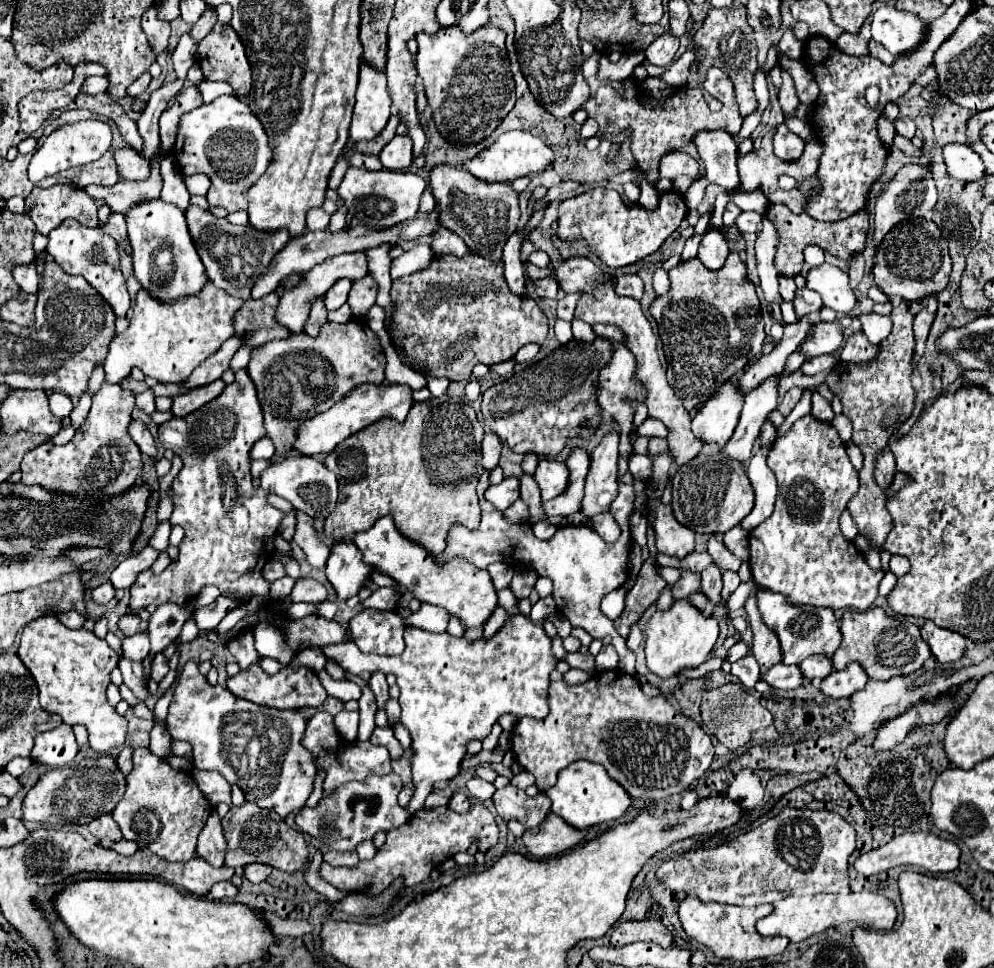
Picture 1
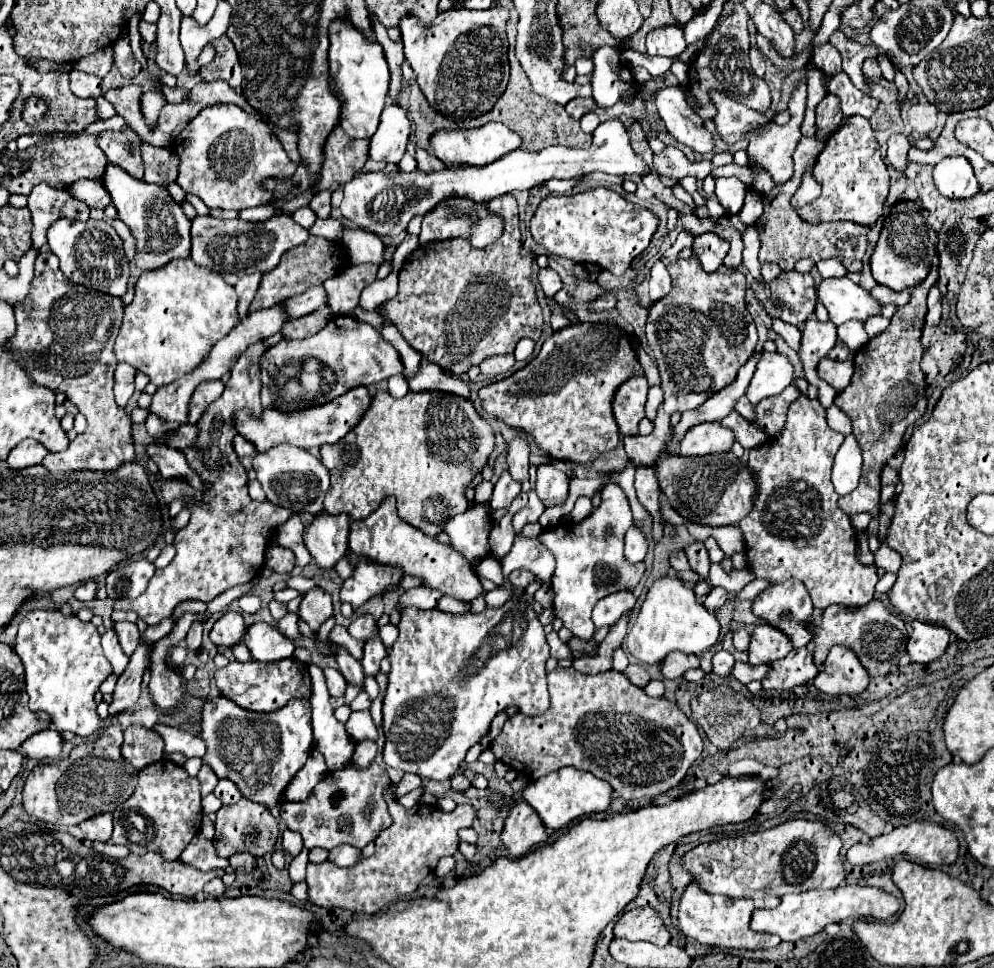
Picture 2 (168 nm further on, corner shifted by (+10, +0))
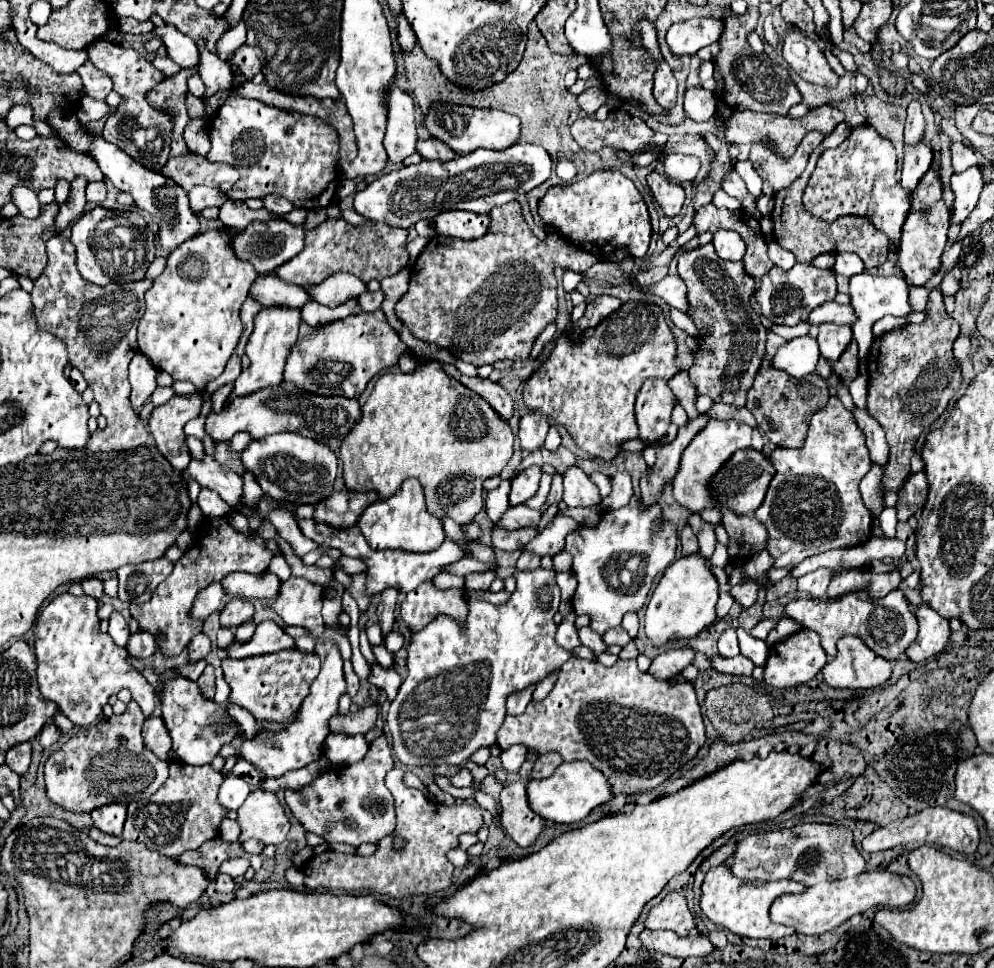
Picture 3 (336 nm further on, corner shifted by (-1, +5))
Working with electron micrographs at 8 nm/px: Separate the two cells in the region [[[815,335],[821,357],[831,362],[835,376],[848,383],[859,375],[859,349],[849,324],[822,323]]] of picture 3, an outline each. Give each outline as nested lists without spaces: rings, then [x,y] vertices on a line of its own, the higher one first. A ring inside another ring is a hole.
[[[822,323],[815,330],[821,357],[833,364],[852,341],[853,332],[849,324]]]
[[[854,338],[841,353],[840,358],[832,364],[833,374],[848,383],[859,375],[859,349]]]

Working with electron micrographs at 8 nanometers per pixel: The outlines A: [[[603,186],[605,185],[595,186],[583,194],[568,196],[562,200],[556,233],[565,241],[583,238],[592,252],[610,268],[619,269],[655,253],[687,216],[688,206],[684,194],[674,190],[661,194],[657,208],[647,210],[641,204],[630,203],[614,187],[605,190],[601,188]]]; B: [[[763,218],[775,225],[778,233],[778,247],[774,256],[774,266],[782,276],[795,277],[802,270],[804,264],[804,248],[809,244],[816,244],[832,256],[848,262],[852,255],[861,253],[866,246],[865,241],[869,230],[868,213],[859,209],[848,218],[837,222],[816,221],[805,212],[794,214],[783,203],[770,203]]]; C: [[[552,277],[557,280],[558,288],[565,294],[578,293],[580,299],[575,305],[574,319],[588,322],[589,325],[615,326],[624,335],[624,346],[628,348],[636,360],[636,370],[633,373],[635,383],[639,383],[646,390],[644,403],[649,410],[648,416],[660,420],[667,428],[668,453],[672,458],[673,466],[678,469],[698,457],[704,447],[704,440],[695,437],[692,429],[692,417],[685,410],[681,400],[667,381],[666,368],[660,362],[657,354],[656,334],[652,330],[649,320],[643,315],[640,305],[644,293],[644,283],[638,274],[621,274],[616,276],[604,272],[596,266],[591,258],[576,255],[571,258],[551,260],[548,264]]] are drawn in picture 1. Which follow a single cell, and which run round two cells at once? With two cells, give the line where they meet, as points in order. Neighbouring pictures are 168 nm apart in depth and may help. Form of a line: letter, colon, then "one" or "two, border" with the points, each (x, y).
A: one
B: one
C: two, border (616, 278), (614, 291), (618, 295), (630, 296), (639, 301)

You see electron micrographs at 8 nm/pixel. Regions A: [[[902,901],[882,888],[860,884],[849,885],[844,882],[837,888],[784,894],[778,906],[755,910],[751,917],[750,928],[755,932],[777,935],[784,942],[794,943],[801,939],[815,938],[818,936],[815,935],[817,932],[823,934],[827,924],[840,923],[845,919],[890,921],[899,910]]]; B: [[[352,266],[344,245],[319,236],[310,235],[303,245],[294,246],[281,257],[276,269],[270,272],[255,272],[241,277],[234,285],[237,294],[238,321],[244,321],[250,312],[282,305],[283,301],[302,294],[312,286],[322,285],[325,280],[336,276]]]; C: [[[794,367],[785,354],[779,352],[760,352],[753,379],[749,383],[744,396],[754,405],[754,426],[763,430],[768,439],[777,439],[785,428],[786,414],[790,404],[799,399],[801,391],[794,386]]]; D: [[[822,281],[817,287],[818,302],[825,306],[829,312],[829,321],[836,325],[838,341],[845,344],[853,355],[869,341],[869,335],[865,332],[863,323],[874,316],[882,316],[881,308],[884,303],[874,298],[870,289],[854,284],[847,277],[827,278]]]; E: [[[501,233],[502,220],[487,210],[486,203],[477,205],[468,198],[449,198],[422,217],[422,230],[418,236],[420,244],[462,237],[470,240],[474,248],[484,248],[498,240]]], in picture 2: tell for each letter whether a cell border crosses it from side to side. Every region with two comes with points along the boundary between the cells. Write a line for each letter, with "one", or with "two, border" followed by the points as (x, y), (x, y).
A: one
B: two, border (263, 273), (249, 306), (250, 311)
C: two, border (793, 384), (787, 385), (776, 395), (761, 398), (754, 405)
D: two, border (862, 323), (857, 319), (848, 319), (836, 326)
E: one

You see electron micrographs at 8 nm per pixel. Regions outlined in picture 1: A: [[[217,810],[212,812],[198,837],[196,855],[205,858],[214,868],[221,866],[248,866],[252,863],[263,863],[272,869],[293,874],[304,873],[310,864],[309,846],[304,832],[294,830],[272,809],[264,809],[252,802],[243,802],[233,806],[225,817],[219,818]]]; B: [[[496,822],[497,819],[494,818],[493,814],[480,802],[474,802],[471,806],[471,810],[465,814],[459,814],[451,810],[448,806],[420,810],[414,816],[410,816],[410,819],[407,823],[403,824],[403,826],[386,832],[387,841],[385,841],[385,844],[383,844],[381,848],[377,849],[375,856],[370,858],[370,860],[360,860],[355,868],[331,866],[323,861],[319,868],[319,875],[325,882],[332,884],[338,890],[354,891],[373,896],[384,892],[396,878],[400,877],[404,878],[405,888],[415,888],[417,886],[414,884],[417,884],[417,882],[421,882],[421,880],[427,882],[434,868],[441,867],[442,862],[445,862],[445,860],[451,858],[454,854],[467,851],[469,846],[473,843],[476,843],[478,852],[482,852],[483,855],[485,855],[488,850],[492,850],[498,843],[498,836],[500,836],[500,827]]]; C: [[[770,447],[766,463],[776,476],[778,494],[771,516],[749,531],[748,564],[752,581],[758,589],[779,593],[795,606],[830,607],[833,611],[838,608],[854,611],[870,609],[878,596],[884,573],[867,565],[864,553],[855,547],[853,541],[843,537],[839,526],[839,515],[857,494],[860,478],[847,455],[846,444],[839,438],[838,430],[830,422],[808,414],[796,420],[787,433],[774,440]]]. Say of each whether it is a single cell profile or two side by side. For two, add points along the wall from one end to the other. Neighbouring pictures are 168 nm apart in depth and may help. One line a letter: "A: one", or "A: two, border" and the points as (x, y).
A: two, border (222, 819), (220, 821), (222, 832), (227, 842), (224, 865)
B: one
C: one

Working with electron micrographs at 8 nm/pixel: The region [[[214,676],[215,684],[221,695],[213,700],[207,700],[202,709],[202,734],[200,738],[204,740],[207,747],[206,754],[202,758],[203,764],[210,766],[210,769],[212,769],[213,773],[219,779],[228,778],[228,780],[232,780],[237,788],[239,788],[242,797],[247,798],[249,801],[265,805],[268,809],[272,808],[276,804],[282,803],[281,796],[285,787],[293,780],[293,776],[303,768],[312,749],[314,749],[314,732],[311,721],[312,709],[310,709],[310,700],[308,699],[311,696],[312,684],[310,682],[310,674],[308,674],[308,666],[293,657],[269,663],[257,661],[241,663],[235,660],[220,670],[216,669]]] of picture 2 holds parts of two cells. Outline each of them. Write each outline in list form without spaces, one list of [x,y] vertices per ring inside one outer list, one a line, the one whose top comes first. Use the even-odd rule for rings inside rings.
[[[293,657],[269,663],[257,661],[241,663],[235,660],[220,670],[216,669],[214,676],[217,689],[221,692],[220,696],[225,696],[236,706],[252,712],[275,712],[294,698],[310,698],[312,691],[308,666]]]
[[[225,696],[207,700],[204,705],[200,738],[204,740],[207,751],[202,758],[203,764],[210,766],[210,769],[219,779],[232,780],[239,788],[242,797],[249,801],[265,805],[268,809],[282,803],[281,796],[285,787],[293,780],[293,776],[303,768],[312,749],[314,749],[310,700],[294,698],[285,707],[277,709],[275,712],[266,713],[244,710]]]

